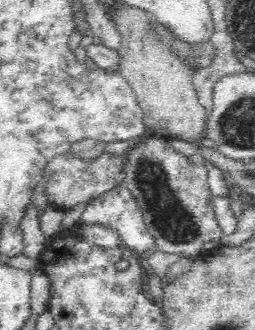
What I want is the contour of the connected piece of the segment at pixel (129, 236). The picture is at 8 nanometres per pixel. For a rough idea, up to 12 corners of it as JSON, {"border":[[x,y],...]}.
{"border":[[125,184],[88,202],[80,225],[112,228],[140,258],[160,252]]}

